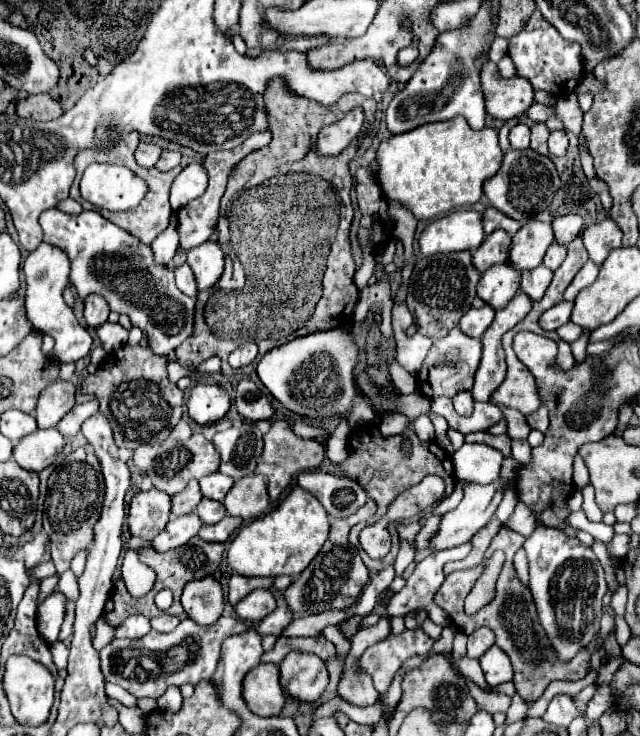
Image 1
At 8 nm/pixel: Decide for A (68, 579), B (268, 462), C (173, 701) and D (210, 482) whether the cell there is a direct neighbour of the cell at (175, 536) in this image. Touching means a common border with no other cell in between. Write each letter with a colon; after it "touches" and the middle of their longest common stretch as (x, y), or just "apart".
A: apart
B: apart
C: apart
D: apart

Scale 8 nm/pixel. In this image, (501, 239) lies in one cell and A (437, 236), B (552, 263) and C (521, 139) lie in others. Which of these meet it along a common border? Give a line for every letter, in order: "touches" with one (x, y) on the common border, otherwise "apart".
A: touches (480, 244)
B: apart
C: apart

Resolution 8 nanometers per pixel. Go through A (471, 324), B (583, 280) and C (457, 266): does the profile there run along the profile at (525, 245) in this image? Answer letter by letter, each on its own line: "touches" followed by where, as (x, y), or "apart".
A: apart
B: apart
C: apart

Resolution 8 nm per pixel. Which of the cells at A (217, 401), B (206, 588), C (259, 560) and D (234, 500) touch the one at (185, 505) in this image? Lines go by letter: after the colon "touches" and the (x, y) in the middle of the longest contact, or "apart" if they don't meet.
A: apart
B: apart
C: apart
D: apart

